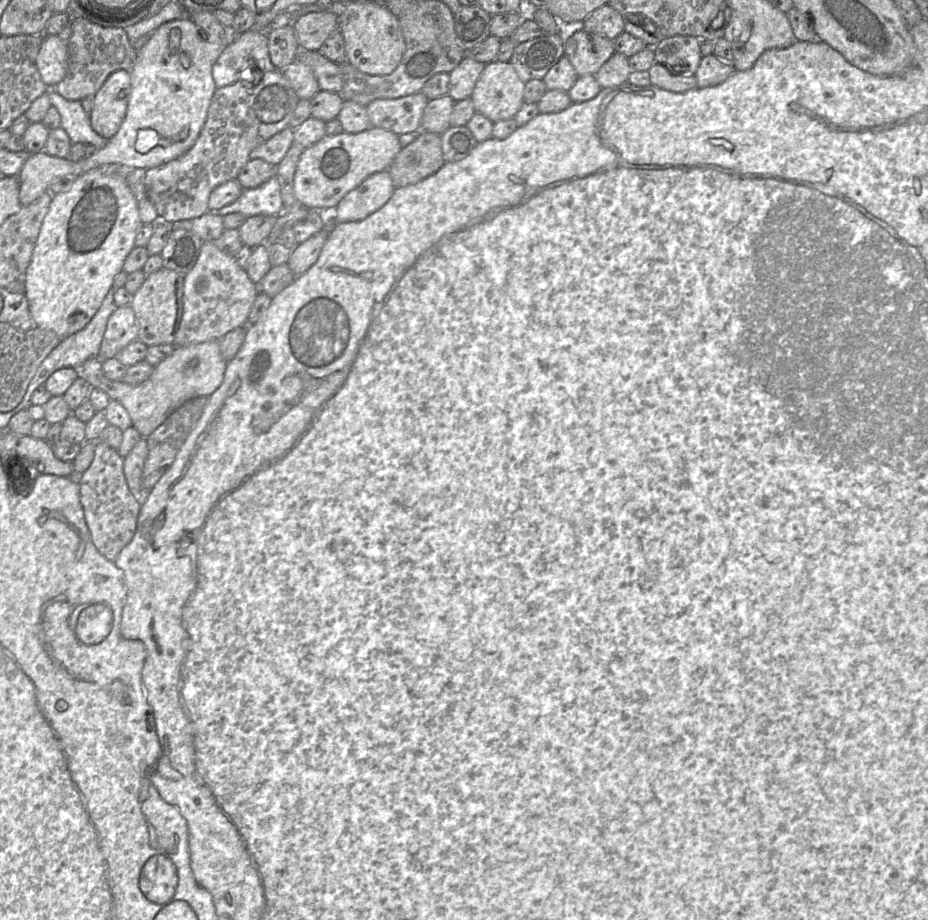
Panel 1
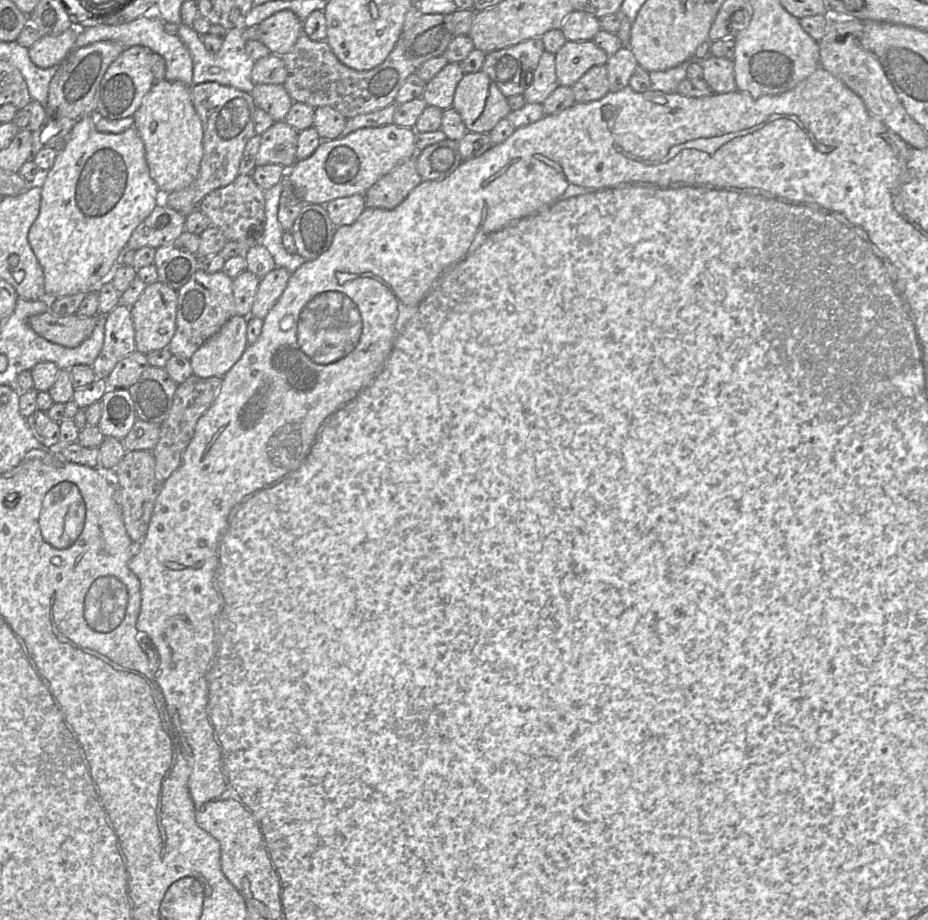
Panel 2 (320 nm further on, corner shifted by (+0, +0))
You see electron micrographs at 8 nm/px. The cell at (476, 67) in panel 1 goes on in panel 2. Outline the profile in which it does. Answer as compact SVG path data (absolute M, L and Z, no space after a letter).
M448 63L426 83L421 97L427 105L441 110L452 107L456 87L464 74L459 63Z

